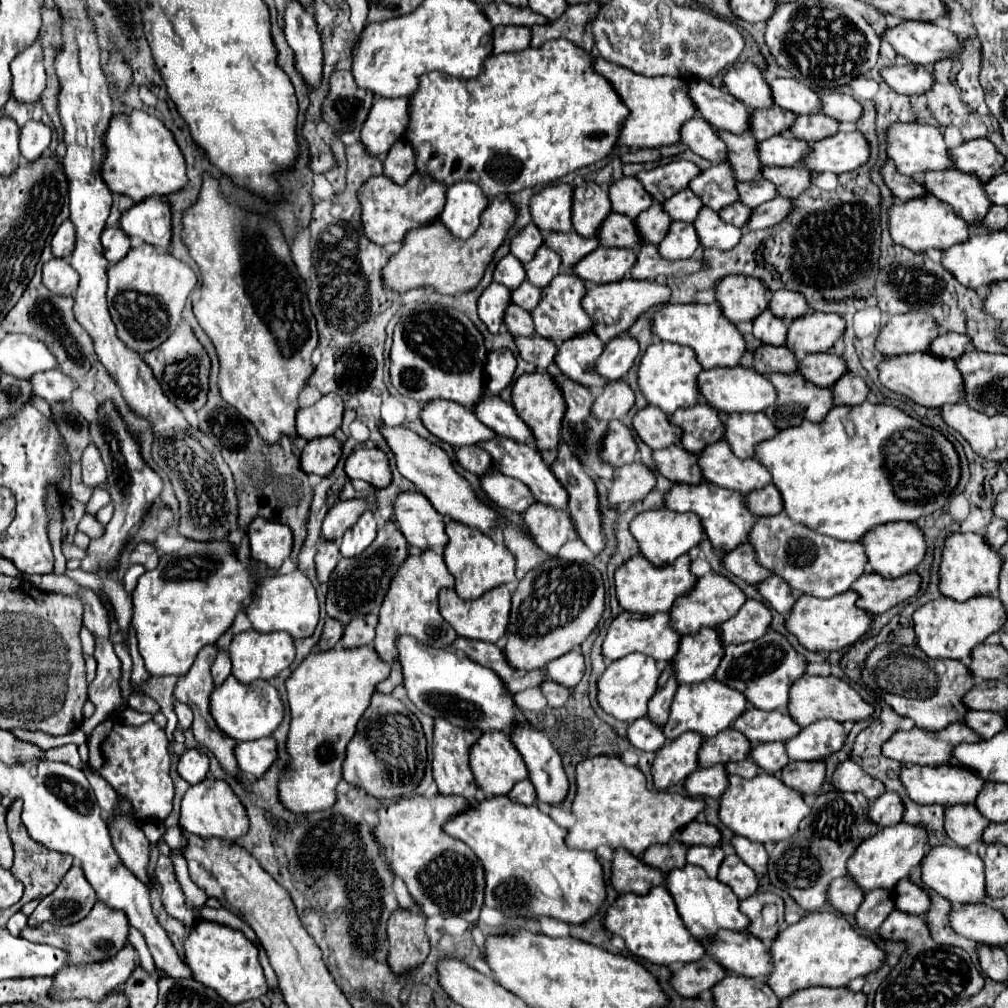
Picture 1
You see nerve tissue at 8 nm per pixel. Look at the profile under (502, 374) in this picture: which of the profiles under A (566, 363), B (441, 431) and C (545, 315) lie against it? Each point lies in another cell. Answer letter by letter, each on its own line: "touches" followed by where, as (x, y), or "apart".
A: apart
B: apart
C: apart

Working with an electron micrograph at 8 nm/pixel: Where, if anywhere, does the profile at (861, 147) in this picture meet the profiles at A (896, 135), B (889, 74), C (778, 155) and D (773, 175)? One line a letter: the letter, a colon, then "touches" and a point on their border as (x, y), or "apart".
A: apart
B: apart
C: touches (808, 154)
D: touches (807, 168)

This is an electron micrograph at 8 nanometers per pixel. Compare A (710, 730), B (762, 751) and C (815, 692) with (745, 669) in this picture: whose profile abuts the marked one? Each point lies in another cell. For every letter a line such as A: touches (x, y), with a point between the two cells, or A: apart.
A: touches (733, 688)
B: apart
C: touches (789, 691)

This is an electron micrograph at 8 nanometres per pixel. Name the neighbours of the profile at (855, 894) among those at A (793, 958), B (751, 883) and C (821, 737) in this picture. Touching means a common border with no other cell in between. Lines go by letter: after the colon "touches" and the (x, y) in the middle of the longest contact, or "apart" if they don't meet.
A: touches (838, 912)
B: apart
C: apart

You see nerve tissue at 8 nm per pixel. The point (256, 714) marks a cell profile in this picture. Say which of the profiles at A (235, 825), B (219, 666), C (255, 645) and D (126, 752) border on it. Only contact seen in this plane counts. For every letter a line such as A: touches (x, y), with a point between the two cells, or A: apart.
A: apart
B: touches (225, 680)
C: touches (250, 681)
D: apart

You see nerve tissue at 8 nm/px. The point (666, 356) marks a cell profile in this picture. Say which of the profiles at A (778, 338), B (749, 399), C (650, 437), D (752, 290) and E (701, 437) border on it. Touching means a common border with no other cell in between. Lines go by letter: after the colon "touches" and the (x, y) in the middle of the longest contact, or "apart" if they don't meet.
A: apart
B: touches (698, 384)
C: touches (658, 408)
D: apart
E: touches (683, 406)

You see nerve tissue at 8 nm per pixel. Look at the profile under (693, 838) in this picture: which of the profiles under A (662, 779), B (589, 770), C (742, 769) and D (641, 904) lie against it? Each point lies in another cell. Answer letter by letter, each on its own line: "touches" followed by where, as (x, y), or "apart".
A: apart
B: touches (684, 827)
C: apart
D: apart

